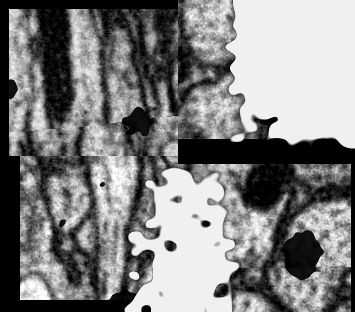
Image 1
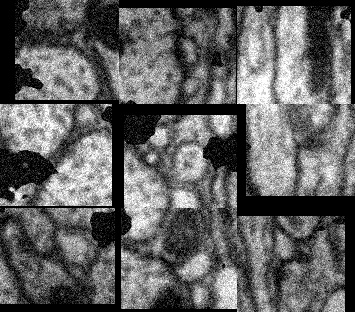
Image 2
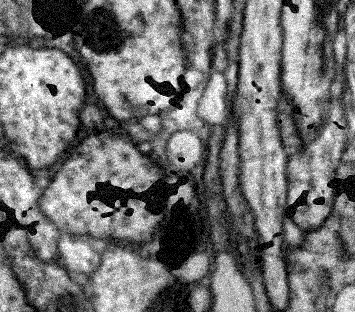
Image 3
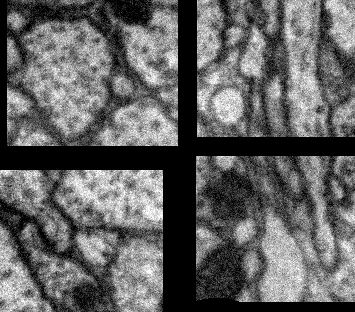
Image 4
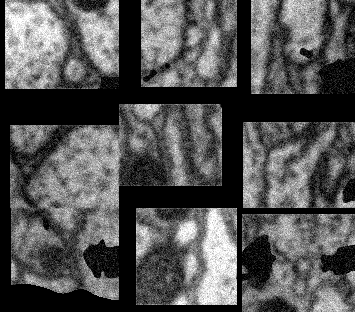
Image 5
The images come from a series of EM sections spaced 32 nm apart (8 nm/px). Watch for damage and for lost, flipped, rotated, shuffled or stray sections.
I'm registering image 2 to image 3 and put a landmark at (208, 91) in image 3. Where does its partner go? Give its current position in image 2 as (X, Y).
(207, 98)

